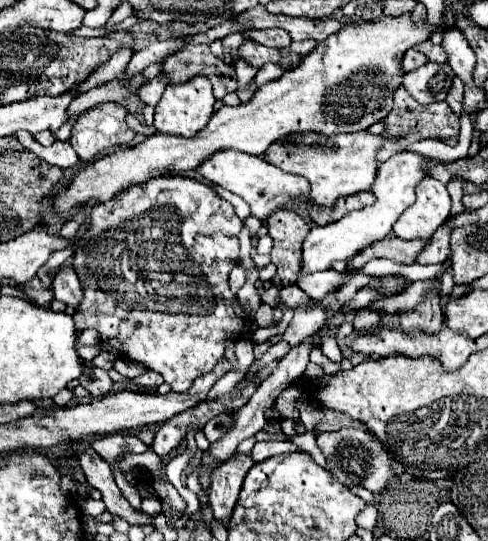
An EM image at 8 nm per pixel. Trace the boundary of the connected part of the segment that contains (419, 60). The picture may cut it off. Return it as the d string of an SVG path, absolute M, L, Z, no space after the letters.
M410 49L410 51L402 57L402 71L404 71L404 73L414 71L414 69L422 67L426 61L428 61L428 59L426 59L426 55L424 55L424 53L418 53L418 51Z

